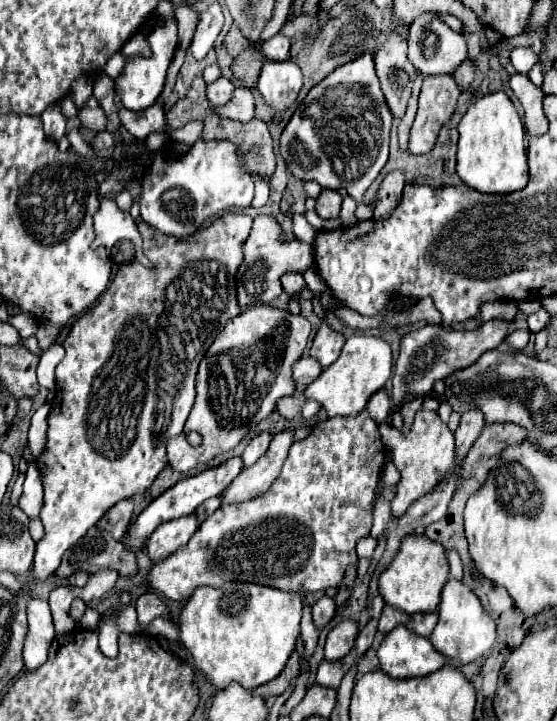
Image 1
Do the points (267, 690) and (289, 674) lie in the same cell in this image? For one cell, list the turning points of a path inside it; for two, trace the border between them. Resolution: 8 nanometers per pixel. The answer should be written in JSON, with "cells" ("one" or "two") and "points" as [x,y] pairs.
{"cells":"one","points":[[278,685]]}

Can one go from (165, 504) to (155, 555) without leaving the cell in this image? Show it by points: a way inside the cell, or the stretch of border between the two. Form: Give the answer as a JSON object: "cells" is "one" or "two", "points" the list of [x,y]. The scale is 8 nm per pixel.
{"cells":"two","points":[[147,543],[150,535],[160,525],[196,512]]}

